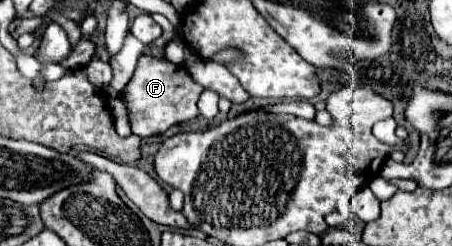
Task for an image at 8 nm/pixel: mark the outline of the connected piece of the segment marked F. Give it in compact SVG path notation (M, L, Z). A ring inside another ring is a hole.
M148 54L139 58L133 77L125 86L124 100L130 112L130 128L136 136L154 136L164 134L170 126L192 120L198 116L198 98L202 94L202 86L196 84L184 66L176 66L172 62L156 60Z

